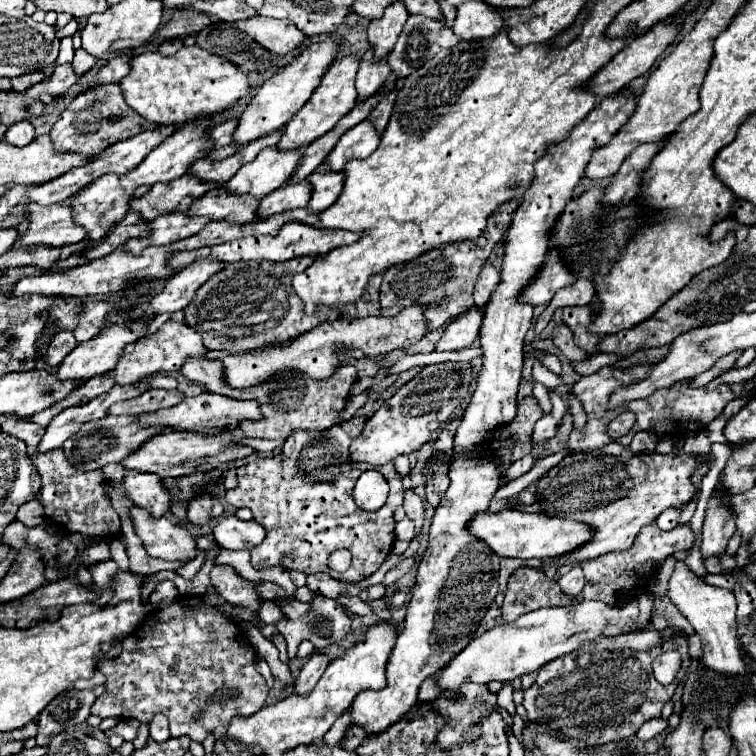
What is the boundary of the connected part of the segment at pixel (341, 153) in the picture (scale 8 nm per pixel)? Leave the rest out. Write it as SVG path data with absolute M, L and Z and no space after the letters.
M364 120L354 128L350 128L338 140L338 144L326 156L326 164L330 166L330 170L340 172L348 160L368 158L378 148L378 144L380 144L380 138L376 136L376 130L372 128L372 124L368 124L368 120Z

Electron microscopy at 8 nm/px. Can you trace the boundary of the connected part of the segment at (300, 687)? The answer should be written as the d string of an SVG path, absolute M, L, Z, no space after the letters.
M316 652L308 658L308 662L304 664L300 676L294 682L294 688L298 694L306 694L308 690L312 690L316 686L316 682L320 680L320 676L324 674L326 666L328 666L328 656L324 652Z

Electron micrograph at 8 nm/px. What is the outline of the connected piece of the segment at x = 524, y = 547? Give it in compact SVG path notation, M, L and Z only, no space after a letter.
M518 510L480 512L468 522L468 532L486 542L500 558L554 558L576 550L590 538L592 528L574 520L550 518L544 514L526 514Z

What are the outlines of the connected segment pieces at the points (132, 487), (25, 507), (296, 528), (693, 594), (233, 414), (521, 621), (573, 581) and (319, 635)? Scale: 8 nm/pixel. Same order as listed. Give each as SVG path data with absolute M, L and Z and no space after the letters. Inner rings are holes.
M130 472L122 478L122 484L126 488L126 496L152 516L162 516L170 510L168 492L164 492L160 476L152 476L148 472Z
M30 500L18 508L16 518L28 528L38 526L38 524L44 522L44 508L40 508L38 500Z
M256 458L248 462L246 466L238 468L238 486L234 490L226 492L226 502L234 508L250 508L254 514L254 520L266 528L266 538L262 544L252 548L252 566L256 570L264 568L284 568L284 570L298 570L304 574L316 574L316 572L326 572L338 580L346 582L358 582L370 574L374 574L380 564L386 560L386 556L392 550L394 542L394 510L402 506L402 478L394 468L394 462L384 464L378 472L388 480L390 484L390 494L386 504L376 510L376 512L364 512L358 510L358 506L352 500L352 488L358 480L358 476L366 470L368 464L364 462L342 462L342 464L330 464L324 468L308 470L308 472L296 472L294 476L286 478L286 468L280 466L280 458ZM338 548L348 548L352 552L352 566L344 574L336 574L328 568L328 556L338 550Z
M678 560L674 564L674 572L668 580L668 592L666 596L672 600L672 604L686 616L686 620L692 624L692 628L698 632L704 644L704 656L702 664L716 670L716 672L728 672L736 674L740 668L744 668L742 656L740 656L740 642L738 642L738 624L736 624L736 598L730 590L714 588L706 584L702 578L698 578L686 562Z
M202 392L200 396L194 398L184 398L180 404L170 406L170 408L162 408L150 414L144 414L138 418L140 426L164 426L166 430L196 430L202 426L208 428L224 428L228 426L228 418L240 422L240 420L262 420L262 412L260 412L260 404L256 400L236 400L236 398L228 398L222 394L212 394L212 392Z
M624 598L614 606L600 602L580 602L570 608L538 608L520 616L510 624L494 626L482 636L474 638L460 654L456 654L442 670L436 672L436 684L440 690L458 692L464 682L488 684L492 680L514 680L542 668L542 664L570 654L580 642L596 640L600 634L616 636L620 632L640 630L642 626L628 626L638 618L638 600Z
M574 564L566 574L562 574L560 580L558 580L558 584L560 584L560 588L562 588L568 596L576 596L576 594L580 594L582 588L584 588L584 584L586 584L580 564Z
M318 596L312 602L312 612L306 620L286 620L276 624L276 628L286 638L288 656L294 658L302 640L310 640L318 650L324 650L330 644L342 642L350 632L350 624L350 618L344 614L336 600Z

